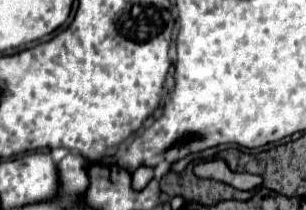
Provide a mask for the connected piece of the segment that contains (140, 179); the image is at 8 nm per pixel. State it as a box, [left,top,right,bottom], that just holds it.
[133,167,153,189]

